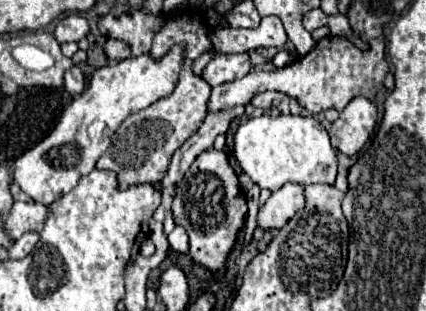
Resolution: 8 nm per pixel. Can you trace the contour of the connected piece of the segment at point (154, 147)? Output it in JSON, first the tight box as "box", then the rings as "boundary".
{"box":[96,60,212,190],"boundary":[[[184,60],[176,90],[168,98],[154,102],[146,110],[128,116],[116,130],[110,148],[96,162],[96,168],[112,170],[118,176],[120,190],[138,184],[158,184],[170,164],[170,156],[174,154],[174,150],[180,148],[200,128],[200,122],[204,122],[210,90],[212,88],[202,78],[194,76],[192,60]]]}

